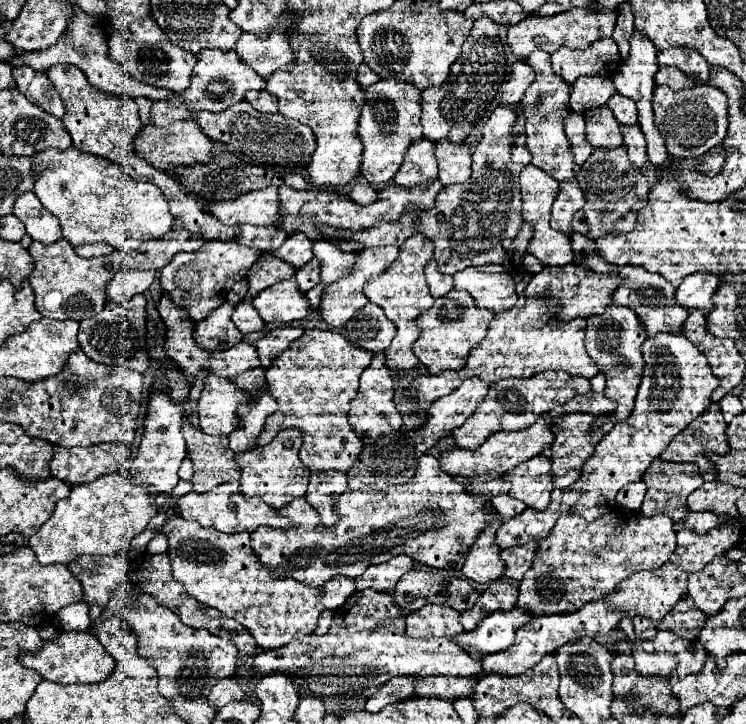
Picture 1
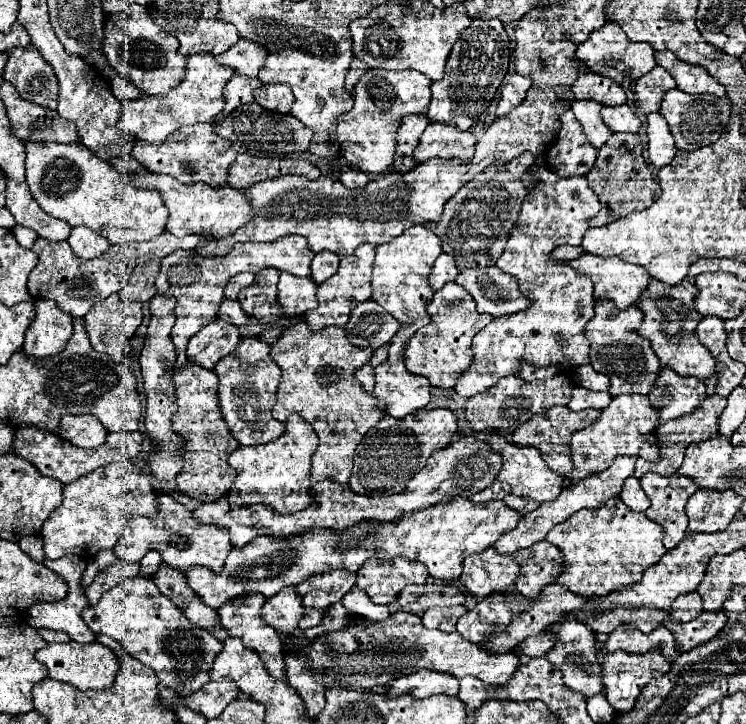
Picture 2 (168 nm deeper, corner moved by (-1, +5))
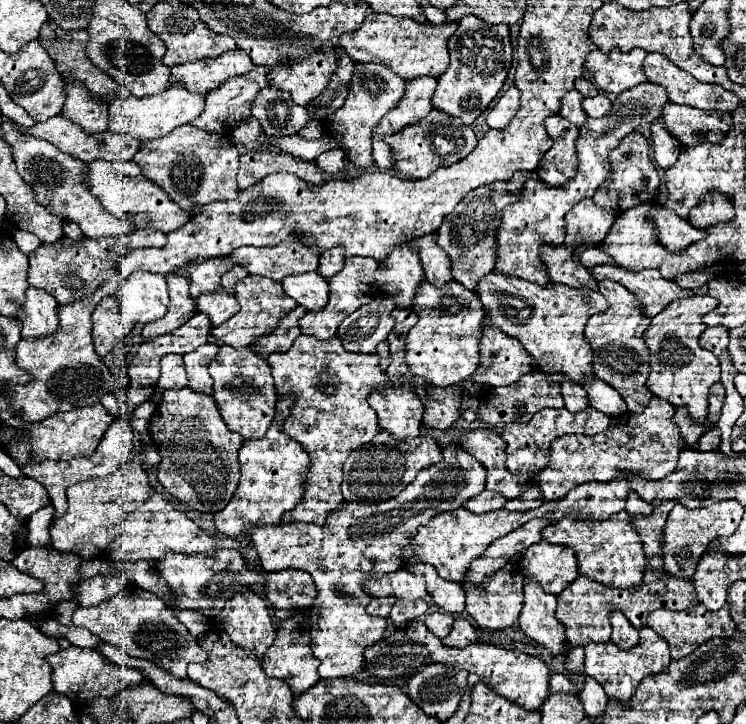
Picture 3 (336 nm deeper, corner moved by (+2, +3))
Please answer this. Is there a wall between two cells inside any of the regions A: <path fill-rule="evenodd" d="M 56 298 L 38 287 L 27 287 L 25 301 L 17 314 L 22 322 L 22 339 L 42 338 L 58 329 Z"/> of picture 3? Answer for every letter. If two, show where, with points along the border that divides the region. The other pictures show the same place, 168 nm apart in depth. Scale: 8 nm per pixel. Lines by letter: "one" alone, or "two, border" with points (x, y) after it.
A: one

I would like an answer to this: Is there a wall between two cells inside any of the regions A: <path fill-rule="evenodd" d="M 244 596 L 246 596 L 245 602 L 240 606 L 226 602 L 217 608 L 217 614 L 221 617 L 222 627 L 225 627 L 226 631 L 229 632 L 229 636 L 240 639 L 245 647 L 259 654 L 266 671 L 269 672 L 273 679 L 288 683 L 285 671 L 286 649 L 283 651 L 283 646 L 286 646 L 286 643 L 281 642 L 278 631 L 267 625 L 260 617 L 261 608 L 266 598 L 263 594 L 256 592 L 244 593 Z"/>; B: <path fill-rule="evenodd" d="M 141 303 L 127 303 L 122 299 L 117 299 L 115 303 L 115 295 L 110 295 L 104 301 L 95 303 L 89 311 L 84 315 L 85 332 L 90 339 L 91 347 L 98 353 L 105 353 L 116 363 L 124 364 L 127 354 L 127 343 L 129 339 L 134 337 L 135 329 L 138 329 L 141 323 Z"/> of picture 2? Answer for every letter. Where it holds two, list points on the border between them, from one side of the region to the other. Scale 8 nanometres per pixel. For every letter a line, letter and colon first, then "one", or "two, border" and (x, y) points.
A: one
B: one

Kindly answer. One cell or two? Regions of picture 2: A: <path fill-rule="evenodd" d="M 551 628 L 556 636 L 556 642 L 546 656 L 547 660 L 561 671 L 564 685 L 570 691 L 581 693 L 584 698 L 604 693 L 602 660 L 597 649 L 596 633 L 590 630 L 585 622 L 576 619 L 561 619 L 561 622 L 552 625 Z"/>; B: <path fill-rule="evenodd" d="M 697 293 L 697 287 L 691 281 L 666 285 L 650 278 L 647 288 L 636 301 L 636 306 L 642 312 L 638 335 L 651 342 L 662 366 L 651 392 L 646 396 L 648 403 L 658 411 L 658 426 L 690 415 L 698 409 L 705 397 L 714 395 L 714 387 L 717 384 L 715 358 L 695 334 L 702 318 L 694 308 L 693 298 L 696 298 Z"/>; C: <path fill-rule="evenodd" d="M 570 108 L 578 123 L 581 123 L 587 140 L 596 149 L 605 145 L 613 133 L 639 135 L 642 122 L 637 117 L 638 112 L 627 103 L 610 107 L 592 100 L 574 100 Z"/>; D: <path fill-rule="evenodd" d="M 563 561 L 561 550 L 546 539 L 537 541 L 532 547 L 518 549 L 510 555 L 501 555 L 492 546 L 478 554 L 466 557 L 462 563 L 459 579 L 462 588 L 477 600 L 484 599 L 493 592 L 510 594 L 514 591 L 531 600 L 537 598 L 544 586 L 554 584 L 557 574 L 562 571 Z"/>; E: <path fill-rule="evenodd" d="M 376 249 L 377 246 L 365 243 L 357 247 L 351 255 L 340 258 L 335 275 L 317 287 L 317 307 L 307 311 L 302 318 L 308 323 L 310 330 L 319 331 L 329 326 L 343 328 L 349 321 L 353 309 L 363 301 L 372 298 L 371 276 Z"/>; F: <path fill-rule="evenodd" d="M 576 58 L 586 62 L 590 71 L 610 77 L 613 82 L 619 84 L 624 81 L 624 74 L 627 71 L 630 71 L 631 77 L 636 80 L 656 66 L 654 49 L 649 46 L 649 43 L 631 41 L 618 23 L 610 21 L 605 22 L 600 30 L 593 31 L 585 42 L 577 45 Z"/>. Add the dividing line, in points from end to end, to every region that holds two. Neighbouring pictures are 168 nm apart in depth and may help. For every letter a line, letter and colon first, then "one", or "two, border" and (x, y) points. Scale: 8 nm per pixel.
A: one
B: two, border (662, 367), (673, 368), (678, 373), (693, 374), (703, 379), (707, 395)
C: two, border (605, 105), (600, 111), (600, 117), (613, 132)
D: two, border (509, 556), (519, 568), (513, 583), (515, 590)
E: one
F: one

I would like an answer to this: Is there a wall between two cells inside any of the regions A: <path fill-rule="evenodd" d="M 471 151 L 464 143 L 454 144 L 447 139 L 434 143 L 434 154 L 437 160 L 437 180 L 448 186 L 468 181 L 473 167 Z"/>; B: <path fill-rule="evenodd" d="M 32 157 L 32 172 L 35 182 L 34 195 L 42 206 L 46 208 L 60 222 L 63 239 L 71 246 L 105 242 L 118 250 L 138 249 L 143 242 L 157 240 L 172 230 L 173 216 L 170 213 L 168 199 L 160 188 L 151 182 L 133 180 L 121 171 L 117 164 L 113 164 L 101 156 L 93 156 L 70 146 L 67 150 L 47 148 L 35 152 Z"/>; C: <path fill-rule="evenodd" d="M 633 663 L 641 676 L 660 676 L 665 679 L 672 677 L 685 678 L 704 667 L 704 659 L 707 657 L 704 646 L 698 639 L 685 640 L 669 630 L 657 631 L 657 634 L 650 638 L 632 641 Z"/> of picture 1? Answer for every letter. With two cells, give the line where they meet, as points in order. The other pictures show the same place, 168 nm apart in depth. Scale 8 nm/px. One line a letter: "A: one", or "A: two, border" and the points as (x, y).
A: one
B: one
C: one

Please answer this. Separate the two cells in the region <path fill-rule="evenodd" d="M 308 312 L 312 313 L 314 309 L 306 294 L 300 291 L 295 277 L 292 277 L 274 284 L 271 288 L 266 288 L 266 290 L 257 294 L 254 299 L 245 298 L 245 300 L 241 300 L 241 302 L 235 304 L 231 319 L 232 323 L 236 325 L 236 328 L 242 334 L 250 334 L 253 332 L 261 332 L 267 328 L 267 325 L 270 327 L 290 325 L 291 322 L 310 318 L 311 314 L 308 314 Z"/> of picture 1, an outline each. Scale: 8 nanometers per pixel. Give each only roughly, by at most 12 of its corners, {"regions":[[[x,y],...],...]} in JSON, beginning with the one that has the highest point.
{"regions":[[[295,277],[251,299],[266,325],[290,325],[314,312]],[[250,298],[234,305],[231,319],[242,334],[267,328]]]}

